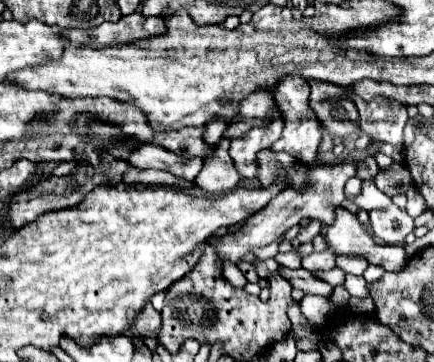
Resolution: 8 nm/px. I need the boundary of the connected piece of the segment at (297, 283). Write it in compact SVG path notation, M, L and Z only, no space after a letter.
M281 266L281 268L279 268L279 274L281 274L285 280L289 280L293 288L299 288L299 290L303 290L303 292L307 292L307 294L319 294L319 296L329 298L329 300L331 300L331 296L333 296L333 286L327 284L325 280L315 278L315 276L313 276L311 272L307 272L305 268L289 270L289 268Z

